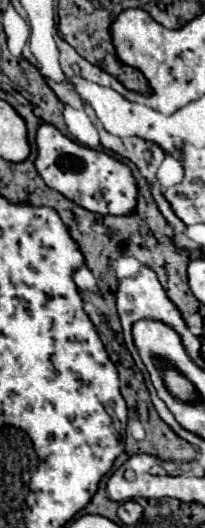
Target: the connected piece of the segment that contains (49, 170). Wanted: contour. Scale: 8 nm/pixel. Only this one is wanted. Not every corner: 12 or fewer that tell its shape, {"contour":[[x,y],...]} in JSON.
{"contour":[[38,127],[34,167],[50,189],[100,215],[128,215],[128,165]]}

